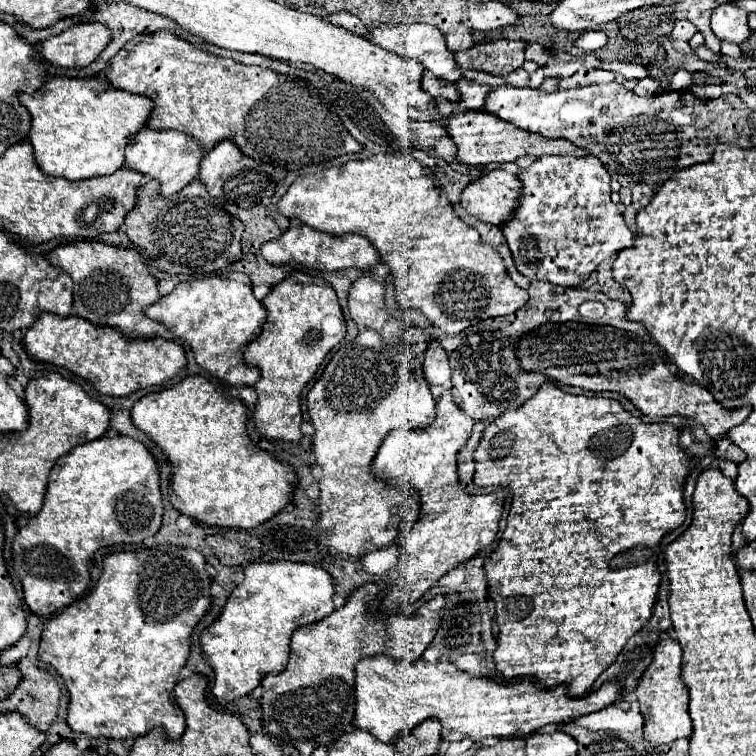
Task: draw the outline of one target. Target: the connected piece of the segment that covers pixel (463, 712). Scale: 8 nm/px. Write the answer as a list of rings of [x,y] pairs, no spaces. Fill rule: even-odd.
[[[368,656],[358,660],[356,664],[356,714],[354,714],[354,726],[372,732],[382,742],[392,742],[396,736],[410,732],[420,720],[428,716],[438,716],[442,724],[442,738],[448,742],[456,742],[462,738],[482,740],[488,736],[496,738],[526,738],[534,734],[538,728],[548,724],[564,724],[572,722],[580,716],[598,712],[606,706],[612,706],[618,702],[618,680],[604,682],[596,692],[590,692],[586,696],[568,696],[566,686],[558,688],[538,688],[530,680],[522,680],[518,684],[504,686],[496,680],[490,680],[486,676],[472,676],[466,672],[460,672],[454,662],[426,662],[422,658],[414,662],[406,660],[394,660],[390,656]],[[358,670],[364,680],[358,684]]]

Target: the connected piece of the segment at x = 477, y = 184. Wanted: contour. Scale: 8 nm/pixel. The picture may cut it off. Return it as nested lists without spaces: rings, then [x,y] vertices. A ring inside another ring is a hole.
[[[492,170],[464,188],[460,204],[478,220],[502,226],[504,220],[514,216],[520,192],[522,182],[516,174]]]

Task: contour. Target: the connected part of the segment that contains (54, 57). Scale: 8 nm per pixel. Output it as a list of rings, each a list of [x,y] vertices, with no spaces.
[[[100,22],[74,24],[62,34],[44,40],[42,56],[58,68],[84,68],[100,56],[110,40],[110,30]]]

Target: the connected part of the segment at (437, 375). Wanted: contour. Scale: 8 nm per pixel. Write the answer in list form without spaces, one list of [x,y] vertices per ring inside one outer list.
[[[432,340],[426,350],[424,376],[426,376],[428,384],[446,384],[452,376],[452,368],[448,364],[446,350],[436,340]]]

